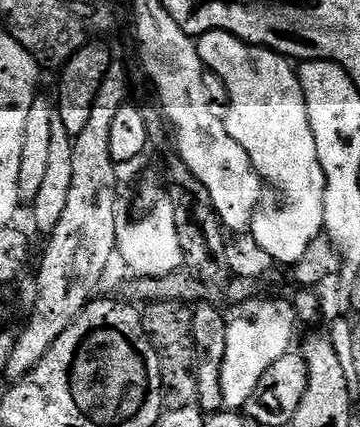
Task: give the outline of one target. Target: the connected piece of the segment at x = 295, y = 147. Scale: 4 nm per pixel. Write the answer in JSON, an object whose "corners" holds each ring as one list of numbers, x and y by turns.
{"corners":[[210,31,198,36,197,46,200,63,227,86,227,95,231,98,231,108,225,111,229,137,233,137,233,141,237,141,237,145,241,145,241,149,249,153,259,176,270,186,272,183,287,202,280,215,271,215,268,219,256,217,251,222,249,233,255,238,257,245,261,245,261,249,265,249,265,253,275,259,276,264,297,264,305,257,313,241,324,234,325,173,317,157,317,141,313,141,309,109,305,105,305,93,299,84,296,68,277,52,268,51,266,47,252,47,224,31]]}

